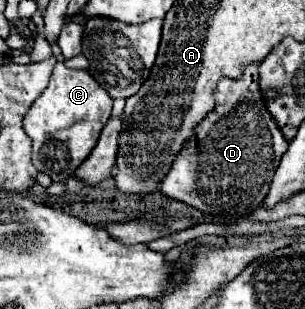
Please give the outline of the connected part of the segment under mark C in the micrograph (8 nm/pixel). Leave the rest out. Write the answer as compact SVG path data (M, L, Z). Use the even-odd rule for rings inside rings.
M62 62L54 66L48 88L34 100L24 118L24 130L32 138L32 162L54 182L66 180L86 160L98 142L100 130L112 112L110 94L86 72L66 68Z

